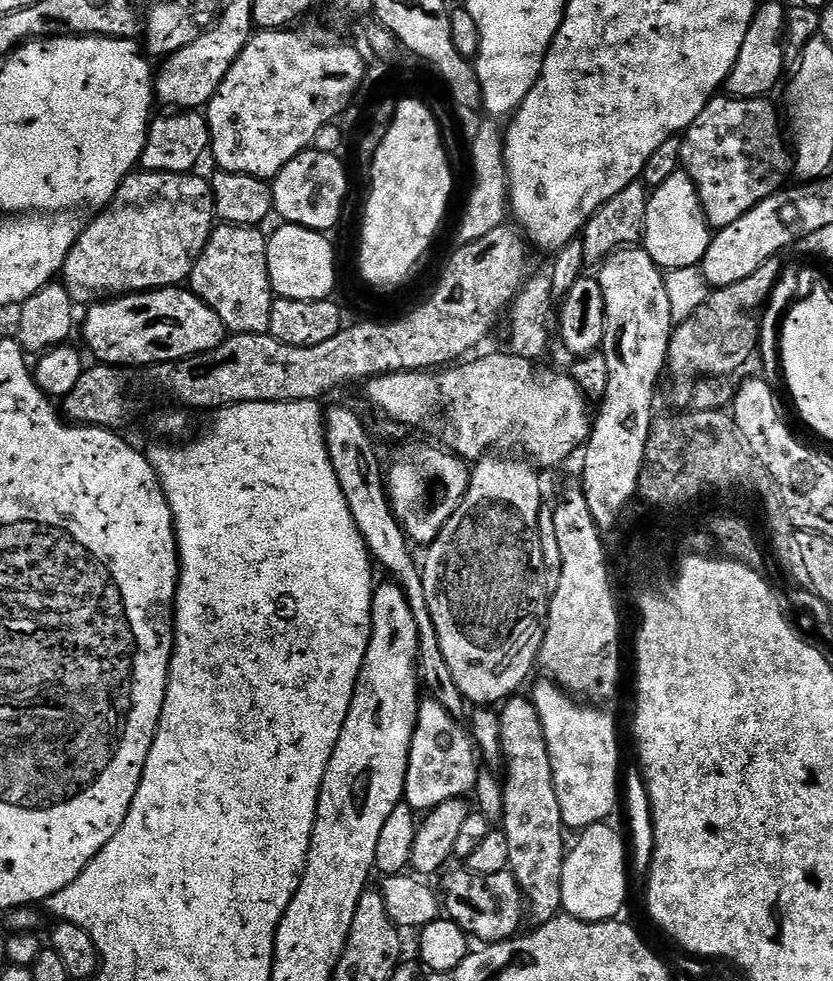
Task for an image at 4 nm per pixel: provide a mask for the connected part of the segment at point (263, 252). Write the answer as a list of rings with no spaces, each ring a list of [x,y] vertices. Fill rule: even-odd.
[[[217,223],[213,227],[210,238],[202,250],[202,254],[194,262],[190,277],[190,291],[197,296],[218,318],[222,318],[225,329],[229,333],[264,334],[270,326],[270,310],[274,293],[271,286],[270,274],[267,270],[267,235],[260,233],[259,227],[247,228],[237,224]]]

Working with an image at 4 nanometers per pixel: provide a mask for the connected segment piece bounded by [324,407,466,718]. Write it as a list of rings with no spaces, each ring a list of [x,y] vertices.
[[[328,408],[324,414],[324,437],[328,443],[330,462],[334,466],[334,474],[338,474],[338,486],[342,486],[342,494],[346,494],[346,506],[350,506],[350,514],[358,526],[368,547],[371,559],[378,562],[389,572],[391,579],[400,585],[414,614],[414,622],[418,622],[420,635],[420,658],[418,675],[433,700],[442,702],[452,716],[463,717],[466,701],[462,690],[454,682],[454,674],[450,674],[450,666],[446,666],[446,657],[442,655],[442,646],[438,646],[438,634],[434,630],[434,622],[430,618],[430,606],[426,602],[426,586],[421,565],[412,557],[413,549],[404,534],[396,516],[392,512],[392,503],[388,501],[386,491],[386,472],[380,468],[380,456],[376,453],[376,444],[364,425],[364,420],[352,408]]]

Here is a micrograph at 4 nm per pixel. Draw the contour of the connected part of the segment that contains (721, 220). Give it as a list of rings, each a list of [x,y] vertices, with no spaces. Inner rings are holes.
[[[717,95],[683,133],[680,166],[696,184],[709,229],[719,230],[730,226],[730,222],[738,222],[758,202],[781,191],[793,175],[793,157],[785,133],[780,133],[782,116],[770,101],[758,96]]]

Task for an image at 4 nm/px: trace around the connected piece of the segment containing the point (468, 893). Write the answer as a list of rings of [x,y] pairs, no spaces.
[[[461,871],[456,881],[448,880],[442,888],[442,904],[447,919],[468,933],[469,937],[480,939],[484,944],[497,944],[500,940],[511,940],[517,935],[516,927],[526,916],[526,905],[515,882],[504,884],[505,877],[475,876],[473,872]]]

